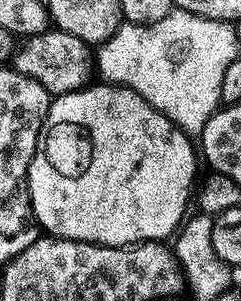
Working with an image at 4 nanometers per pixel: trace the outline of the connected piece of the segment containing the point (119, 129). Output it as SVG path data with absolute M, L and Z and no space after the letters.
M112 83L90 84L88 87L75 90L73 93L54 96L49 103L49 116L45 118L45 127L41 130L41 139L29 164L27 192L30 196L29 207L34 222L39 223L48 236L61 237L65 241L86 241L92 245L140 245L146 241L164 242L178 232L179 224L186 216L185 196L192 194L199 173L193 170L193 160L198 160L199 153L190 140L190 134L184 133L174 121L169 121L147 99L138 97L134 89L122 88Z

